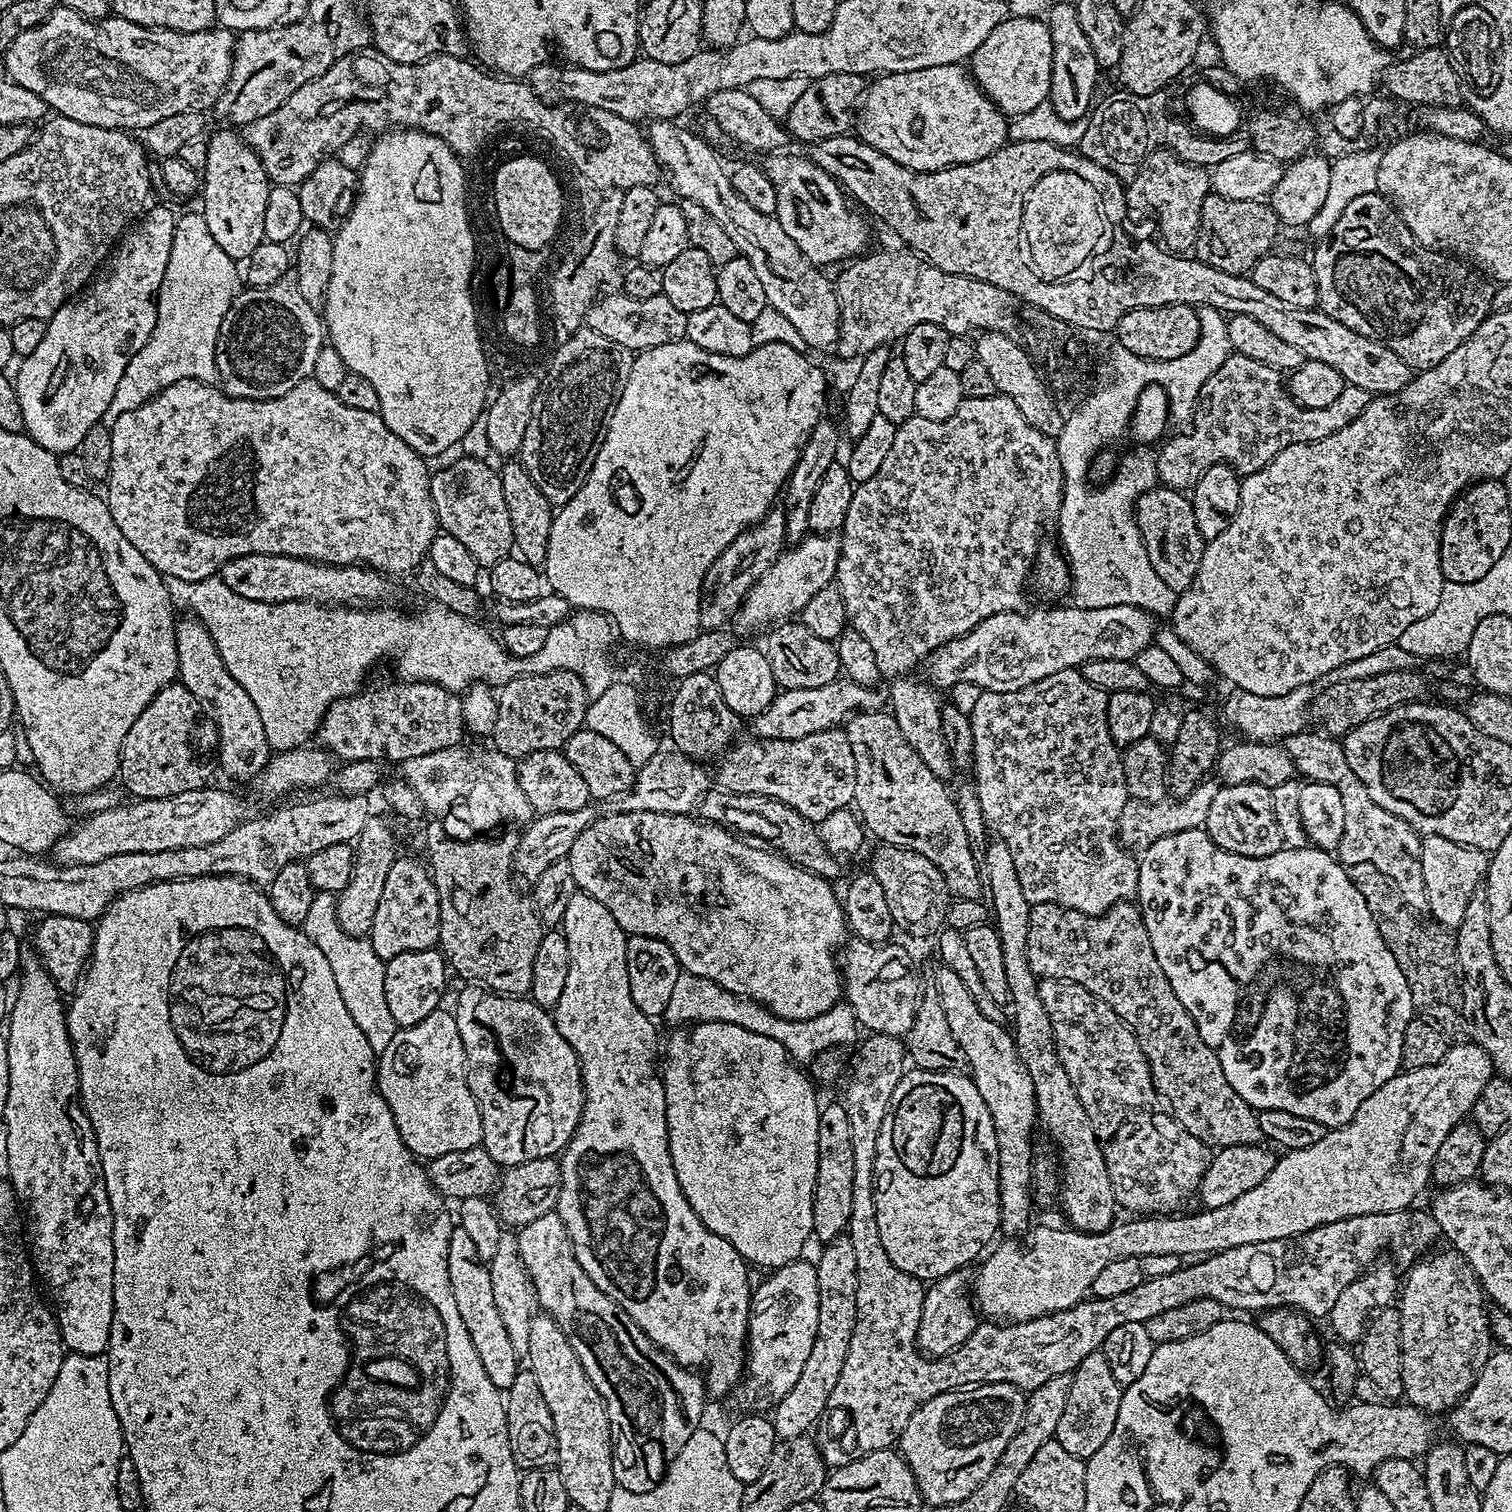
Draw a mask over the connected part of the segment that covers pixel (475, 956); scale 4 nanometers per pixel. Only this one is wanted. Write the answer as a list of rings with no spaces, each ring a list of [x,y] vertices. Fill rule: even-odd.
[[[436,822],[430,824],[428,837],[424,840],[425,846],[428,847],[426,864],[438,890],[440,903],[438,948],[444,953],[449,969],[453,973],[457,972],[464,982],[475,981],[477,985],[487,988],[490,992],[498,992],[502,996],[527,997],[534,976],[534,954],[538,950],[538,942],[544,936],[545,929],[532,909],[531,899],[516,889],[512,855],[516,853],[517,837],[513,835],[500,836],[497,840],[488,840],[492,838],[452,840],[440,824]],[[476,912],[484,912],[477,924]]]

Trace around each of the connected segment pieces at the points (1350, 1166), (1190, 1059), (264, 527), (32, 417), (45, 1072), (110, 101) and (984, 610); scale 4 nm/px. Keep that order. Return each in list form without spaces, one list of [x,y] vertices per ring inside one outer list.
[[[1471,1042],[1451,1045],[1447,1054],[1434,1065],[1398,1072],[1385,1086],[1380,1086],[1374,1094],[1370,1094],[1355,1111],[1354,1118],[1342,1128],[1325,1131],[1323,1140],[1310,1147],[1303,1147],[1302,1150],[1289,1149],[1283,1153],[1277,1159],[1275,1168],[1258,1186],[1226,1206],[1199,1210],[1200,1212],[1188,1216],[1140,1214],[1135,1218],[1124,1218],[1128,1220],[1121,1219],[1105,1232],[1077,1232],[1071,1226],[1033,1227],[1023,1239],[1005,1239],[1005,1244],[997,1243],[979,1261],[981,1264],[976,1276],[974,1272],[975,1307],[983,1315],[985,1312],[988,1315],[985,1317],[992,1322],[1036,1320],[1040,1316],[1061,1312],[1080,1303],[1091,1293],[1094,1278],[1098,1278],[1098,1274],[1105,1266],[1110,1266],[1110,1262],[1118,1262],[1118,1258],[1134,1258],[1139,1261],[1150,1254],[1174,1254],[1181,1258],[1208,1256],[1234,1246],[1300,1236],[1318,1226],[1341,1221],[1342,1218],[1405,1211],[1413,1205],[1411,1203],[1425,1186],[1429,1185],[1433,1160],[1439,1146],[1442,1146],[1450,1130],[1471,1113],[1478,1094],[1493,1075],[1494,1069],[1488,1052]]]
[[[1135,903],[1115,904],[1100,916],[1087,916],[1061,904],[1035,905],[1030,914],[1026,958],[1030,958],[1030,970],[1040,980],[1074,982],[1106,1002],[1118,1018],[1128,1023],[1148,1059],[1157,1097],[1168,1103],[1167,1111],[1194,1138],[1212,1150],[1264,1140],[1257,1113],[1226,1082],[1214,1050],[1202,1042],[1194,1018],[1178,1002],[1178,994],[1174,994],[1166,974],[1162,974]]]
[[[306,379],[298,382],[298,386],[294,386],[294,390],[289,390],[287,394],[282,394],[282,398],[270,398],[269,400],[247,400],[246,398],[234,398],[227,396],[215,383],[203,384],[201,380],[183,380],[182,382],[174,382],[170,386],[166,386],[157,396],[153,396],[142,406],[138,406],[138,410],[129,410],[128,413],[122,414],[122,418],[111,421],[111,455],[112,462],[110,464],[110,472],[106,481],[106,499],[108,501],[108,509],[114,518],[114,522],[118,522],[118,530],[122,530],[122,534],[126,534],[126,538],[130,542],[130,546],[134,546],[134,550],[138,550],[138,554],[142,554],[142,558],[146,558],[146,562],[150,562],[150,566],[154,566],[159,575],[167,578],[182,578],[182,582],[198,582],[205,580],[211,576],[217,575],[220,569],[224,567],[226,562],[230,562],[234,558],[242,558],[248,554],[282,554],[283,556],[293,556],[294,558],[302,558],[303,560],[315,560],[317,564],[359,564],[373,568],[375,572],[383,574],[385,577],[404,576],[415,573],[416,567],[428,555],[430,550],[430,542],[438,535],[438,521],[436,519],[436,511],[434,510],[434,502],[430,494],[430,468],[427,468],[425,457],[420,456],[410,446],[406,446],[406,442],[402,442],[402,438],[398,438],[398,434],[394,434],[394,430],[390,430],[390,426],[386,426],[386,422],[380,416],[379,412],[371,412],[370,410],[353,410],[352,407],[346,406],[346,402],[342,402],[337,398],[335,392],[326,390],[323,386],[318,386],[318,382],[314,379]]]
[[[151,208],[120,237],[114,251],[91,283],[67,300],[47,320],[46,335],[42,337],[42,343],[34,350],[34,354],[19,361],[20,369],[14,375],[14,383],[18,403],[22,405],[24,432],[32,439],[33,445],[57,454],[77,451],[90,428],[107,417],[110,398],[114,398],[114,390],[118,390],[118,381],[122,374],[126,374],[130,358],[134,358],[134,354],[146,346],[154,330],[156,296],[166,274],[166,262],[170,262],[170,246],[174,246],[178,216],[168,208]]]
[[[36,954],[25,955],[19,980],[20,989],[17,992],[15,989],[6,1021],[10,1094],[6,1094],[6,1114],[2,1122],[6,1126],[10,1157],[7,1179],[16,1191],[16,1199],[26,1209],[26,1232],[32,1235],[30,1252],[34,1257],[34,1272],[52,1291],[51,1303],[65,1349],[69,1353],[98,1356],[107,1353],[114,1318],[114,1222],[110,1198],[106,1198],[96,1135],[80,1105],[76,1052],[68,1033],[66,1004],[60,1001],[62,993]]]
[[[57,6],[53,8],[51,14],[45,18],[41,24],[18,34],[10,46],[3,49],[2,62],[8,71],[7,79],[19,88],[30,90],[42,98],[49,109],[57,116],[65,116],[74,122],[83,124],[93,124],[103,128],[119,128],[121,130],[143,130],[146,126],[154,126],[154,122],[159,122],[162,118],[171,118],[174,114],[183,112],[198,112],[201,114],[215,109],[218,98],[224,92],[224,87],[228,85],[230,70],[232,69],[232,51],[236,48],[236,36],[226,28],[213,26],[206,32],[175,32],[169,28],[147,28],[138,26],[134,22],[122,19],[115,14],[109,15],[103,20],[89,20],[88,17],[78,14],[74,10]]]
[[[999,394],[990,398],[965,398],[958,410],[950,414],[950,418],[931,420],[914,415],[898,425],[894,434],[894,446],[890,446],[890,454],[886,454],[878,474],[874,474],[874,478],[870,478],[865,484],[855,485],[850,498],[850,510],[846,510],[846,522],[838,536],[840,557],[834,581],[834,587],[842,594],[842,602],[846,602],[850,627],[858,630],[858,634],[862,634],[862,638],[866,638],[866,643],[874,649],[881,677],[904,676],[911,668],[919,669],[934,650],[974,630],[974,626],[990,618],[990,614],[1018,612],[1025,607],[1024,584],[1026,588],[1036,551],[1042,543],[1040,535],[1043,534],[1044,527],[1051,525],[1060,515],[1063,493],[1064,475],[1055,439],[1034,430],[1034,426],[1030,426],[1030,422],[1022,418],[1018,406],[1010,402],[1010,398]]]

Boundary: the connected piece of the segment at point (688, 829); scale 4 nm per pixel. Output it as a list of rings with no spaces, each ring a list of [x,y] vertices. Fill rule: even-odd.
[[[616,812],[614,814],[614,816],[599,815],[593,824],[586,826],[586,830],[582,830],[578,838],[574,838],[574,846],[570,846],[566,859],[570,866],[570,874],[574,874],[577,889],[598,898],[598,902],[602,902],[602,906],[606,906],[606,910],[614,914],[614,922],[618,922],[618,926],[622,926],[624,932],[627,932],[629,936],[658,938],[666,942],[666,946],[674,952],[674,958],[678,958],[683,971],[714,982],[722,986],[722,990],[734,996],[743,996],[745,1000],[755,1000],[782,1020],[818,1018],[818,1014],[826,1014],[826,1010],[841,1003],[842,973],[838,967],[838,949],[846,940],[846,921],[841,897],[832,889],[835,887],[829,881],[812,872],[804,871],[796,864],[791,864],[779,852],[771,851],[764,846],[757,846],[729,832],[726,828],[709,824],[688,814],[683,816],[654,814],[653,812]]]

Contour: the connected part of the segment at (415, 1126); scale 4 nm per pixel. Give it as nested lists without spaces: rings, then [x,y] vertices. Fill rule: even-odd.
[[[437,1010],[422,1022],[397,1030],[390,1046],[379,1053],[376,1070],[376,1087],[380,1089],[390,1114],[394,1114],[394,1126],[402,1134],[402,1142],[417,1158],[431,1158],[442,1154],[454,1154],[454,1150],[470,1150],[480,1144],[482,1118],[470,1094],[468,1080],[464,1076],[464,1047],[462,1034],[458,1034],[458,1022],[451,1011]]]

